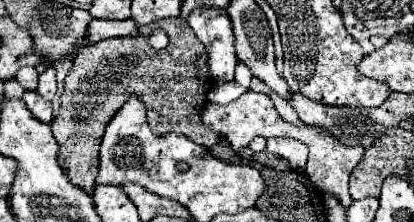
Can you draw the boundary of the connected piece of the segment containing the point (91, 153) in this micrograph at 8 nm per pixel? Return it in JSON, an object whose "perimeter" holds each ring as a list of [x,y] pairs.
{"perimeter":[[[171,17],[163,21],[163,29],[169,35],[169,45],[161,51],[155,51],[149,45],[149,35],[141,33],[139,37],[117,37],[87,45],[73,59],[73,67],[65,77],[61,109],[51,129],[61,145],[61,165],[69,173],[71,183],[87,193],[93,193],[95,187],[103,129],[129,95],[143,99],[157,129],[183,133],[205,149],[211,149],[219,141],[215,131],[201,125],[201,111],[207,105],[205,95],[213,87],[211,77],[207,77],[207,51],[195,33],[191,33],[187,21]]]}

